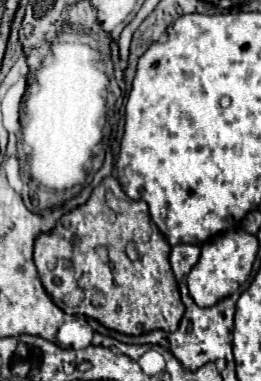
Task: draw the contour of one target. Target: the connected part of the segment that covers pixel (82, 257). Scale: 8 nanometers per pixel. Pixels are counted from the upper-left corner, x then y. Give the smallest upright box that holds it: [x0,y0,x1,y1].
[34,176,184,336]

